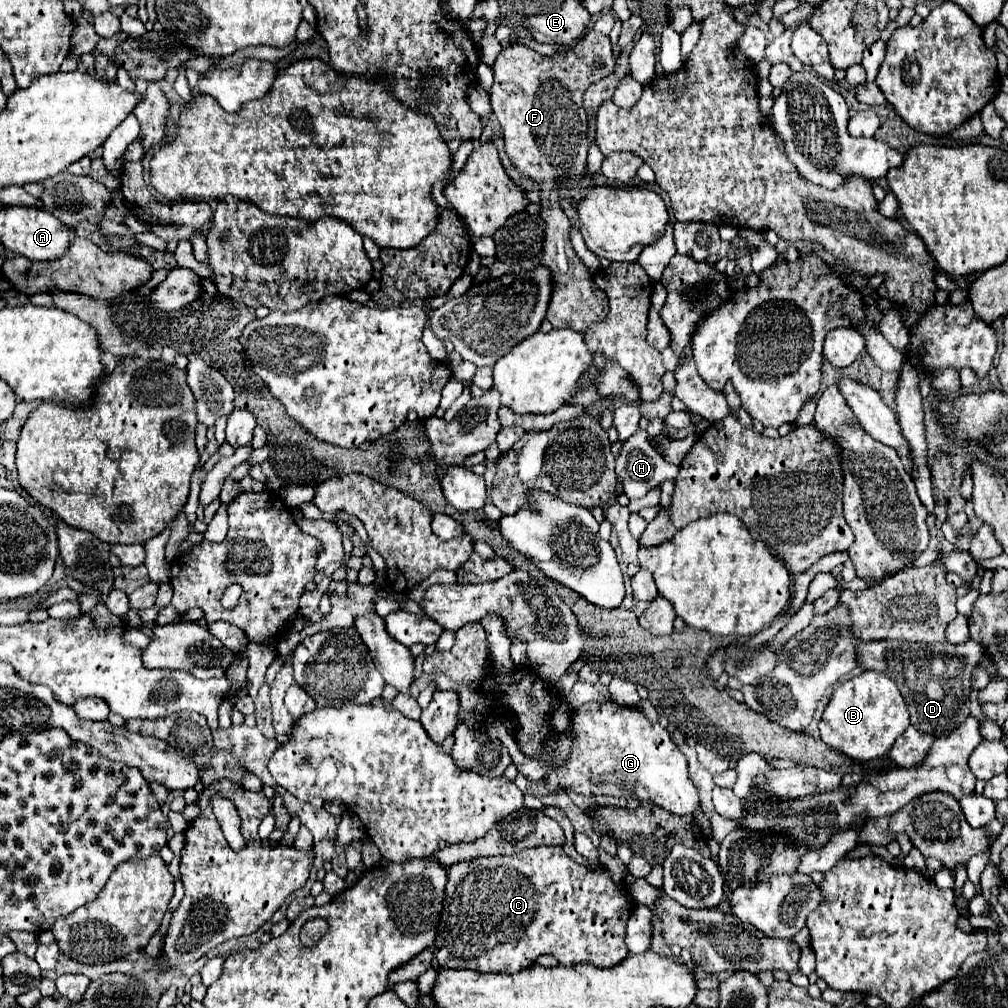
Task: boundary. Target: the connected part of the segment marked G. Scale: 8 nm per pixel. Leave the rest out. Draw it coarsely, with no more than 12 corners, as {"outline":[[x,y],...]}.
{"outline":[[634,707],[574,709],[550,789],[694,817],[700,791],[670,733]]}

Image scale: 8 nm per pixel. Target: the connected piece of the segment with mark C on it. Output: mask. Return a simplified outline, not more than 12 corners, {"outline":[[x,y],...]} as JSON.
{"outline":[[562,847],[448,867],[440,967],[628,957],[632,903]]}

